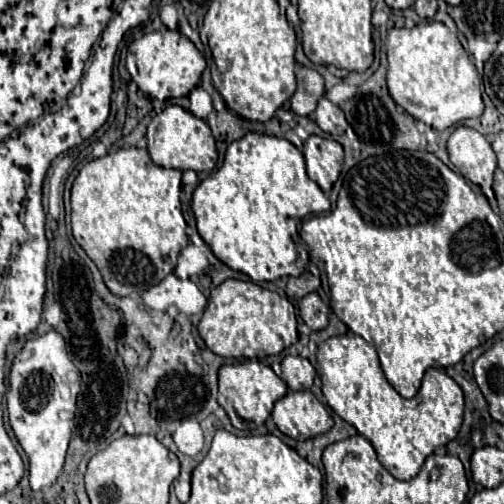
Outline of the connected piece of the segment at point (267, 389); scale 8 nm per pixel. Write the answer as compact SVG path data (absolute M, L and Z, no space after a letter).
M260 360L241 361L233 365L223 365L218 371L218 403L229 415L233 427L255 429L265 423L277 399L287 393L287 385L281 377L273 373L269 365Z

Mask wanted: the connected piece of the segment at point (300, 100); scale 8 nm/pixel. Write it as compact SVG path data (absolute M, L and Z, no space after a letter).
M297 67L297 91L291 97L291 111L295 115L311 115L317 101L325 95L323 77L309 67Z

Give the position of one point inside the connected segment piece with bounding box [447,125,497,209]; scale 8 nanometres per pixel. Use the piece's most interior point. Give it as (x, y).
(469, 151)

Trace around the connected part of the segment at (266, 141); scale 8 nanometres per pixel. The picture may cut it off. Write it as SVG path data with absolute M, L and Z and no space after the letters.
M247 133L243 139L233 141L227 147L223 165L199 183L193 193L193 213L197 219L197 229L203 241L211 247L217 259L227 267L249 275L255 283L275 281L285 275L301 275L309 263L307 247L301 251L301 237L297 233L297 221L311 213L329 211L329 199L317 189L315 181L309 181L305 173L303 153L281 137Z

